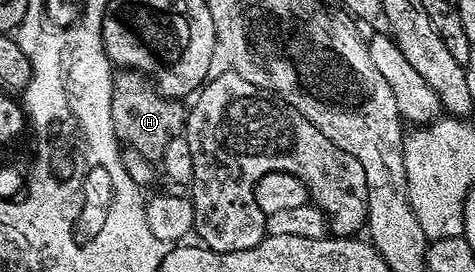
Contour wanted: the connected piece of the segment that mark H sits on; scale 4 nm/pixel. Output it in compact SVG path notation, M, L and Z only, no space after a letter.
M121 68L112 79L112 121L117 142L131 152L155 162L163 158L170 139L184 132L186 109L179 100L163 97L150 77L135 69Z

